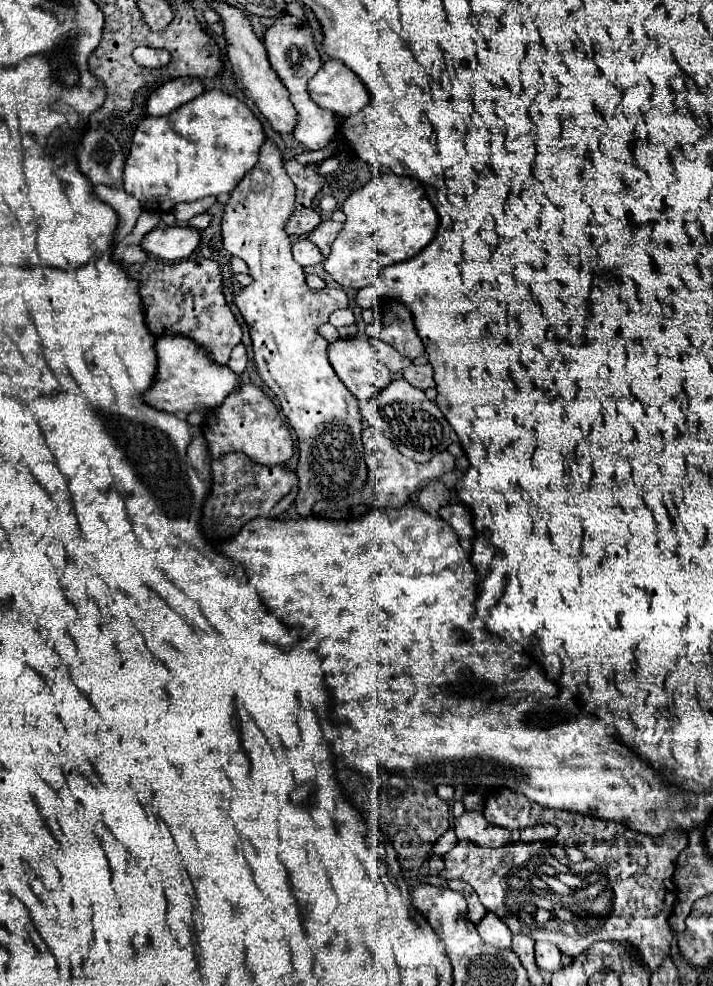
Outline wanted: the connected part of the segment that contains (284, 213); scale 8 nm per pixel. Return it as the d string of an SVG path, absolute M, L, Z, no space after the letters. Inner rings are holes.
M265 141L261 147L261 155L257 165L243 177L243 181L231 191L231 199L225 205L223 221L221 221L221 237L223 249L231 255L241 257L255 279L253 285L241 289L235 297L235 303L249 325L249 333L253 339L253 355L255 365L261 379L271 387L277 395L283 415L289 419L291 427L299 439L299 495L295 501L297 513L301 517L313 515L313 505L321 499L335 499L353 495L367 481L367 465L365 465L365 449L361 443L361 413L357 399L347 391L347 387L339 381L331 363L327 361L327 341L317 335L317 327L327 323L329 315L337 309L347 307L347 295L343 289L309 289L305 283L303 267L291 255L291 239L285 233L285 225L293 215L295 207L295 185L283 169L283 155L273 141Z

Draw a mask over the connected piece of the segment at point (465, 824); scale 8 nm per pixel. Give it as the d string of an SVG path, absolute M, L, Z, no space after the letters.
M465 811L455 819L453 829L459 839L473 841L481 847L503 847L513 843L513 831L487 823L481 811Z

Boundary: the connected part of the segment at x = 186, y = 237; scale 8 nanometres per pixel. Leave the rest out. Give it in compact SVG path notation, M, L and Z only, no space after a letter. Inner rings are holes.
M157 227L143 239L143 249L163 261L187 259L199 245L199 231L193 227Z

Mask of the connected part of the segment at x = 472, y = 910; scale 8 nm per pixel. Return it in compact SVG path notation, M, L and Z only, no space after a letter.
M467 885L465 889L463 889L463 895L465 895L465 899L467 899L467 903L469 903L469 917L471 917L471 921L477 925L483 917L485 917L485 907L479 903L479 899L477 899L477 895L475 895L475 891Z

